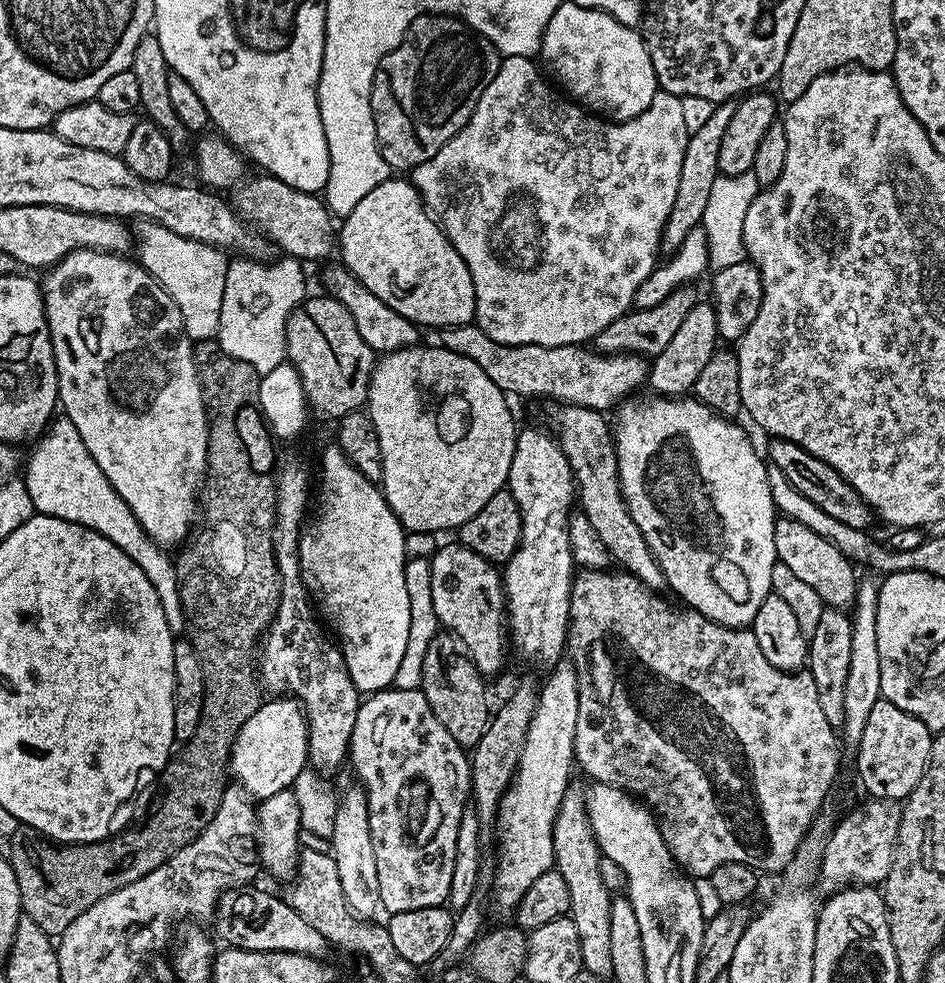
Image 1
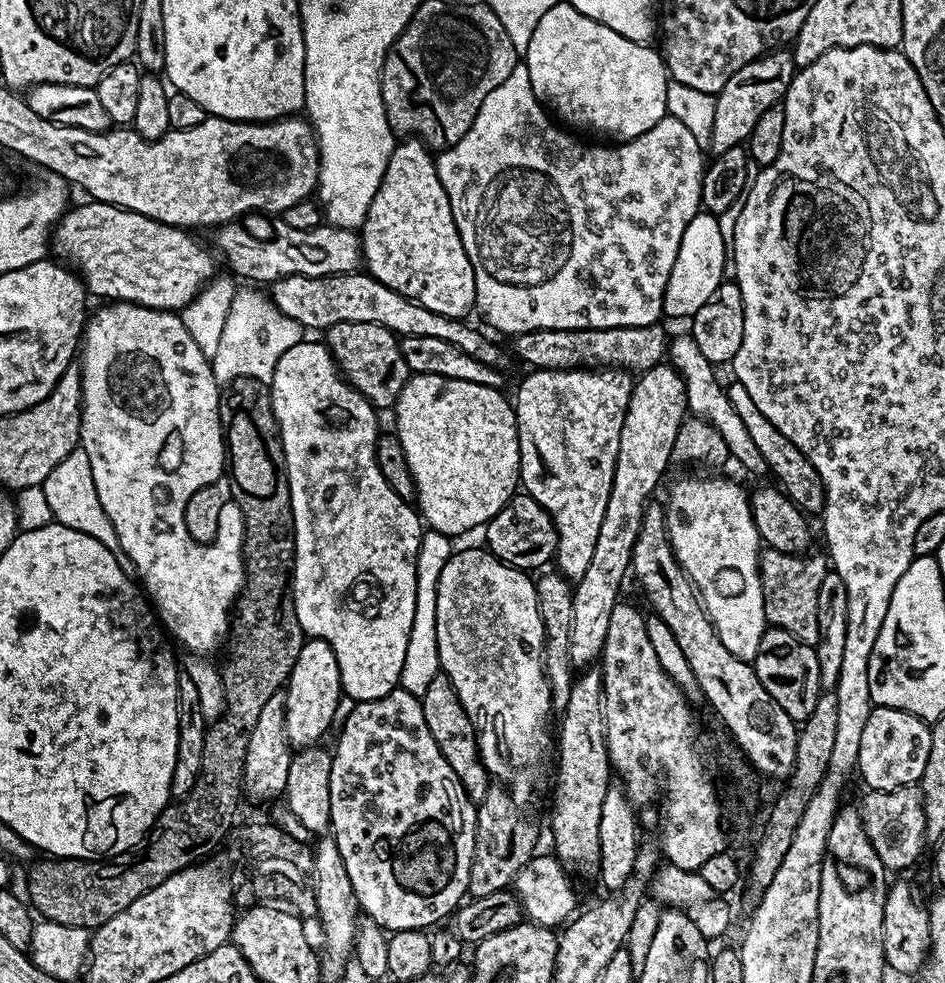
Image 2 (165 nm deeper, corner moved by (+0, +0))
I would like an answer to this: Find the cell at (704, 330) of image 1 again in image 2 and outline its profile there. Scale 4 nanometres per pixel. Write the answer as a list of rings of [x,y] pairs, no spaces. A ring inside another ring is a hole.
[[[661,362],[639,373],[632,386],[622,434],[618,438],[614,482],[610,502],[606,502],[606,518],[602,518],[598,543],[594,545],[594,555],[590,557],[586,574],[575,581],[572,589],[574,619],[570,629],[570,662],[573,669],[593,667],[604,655],[610,614],[614,614],[614,606],[622,600],[620,583],[632,567],[632,551],[644,521],[644,511],[653,499],[652,491],[659,486],[668,464],[673,463],[674,438],[678,438],[678,430],[688,415],[684,380],[670,363]]]

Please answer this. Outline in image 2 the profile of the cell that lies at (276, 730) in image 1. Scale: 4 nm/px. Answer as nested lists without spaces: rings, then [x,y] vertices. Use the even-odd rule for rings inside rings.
[[[305,639],[284,692],[288,743],[301,749],[323,741],[320,739],[330,732],[333,713],[341,695],[338,658],[334,658],[334,650],[330,650],[325,640]]]

